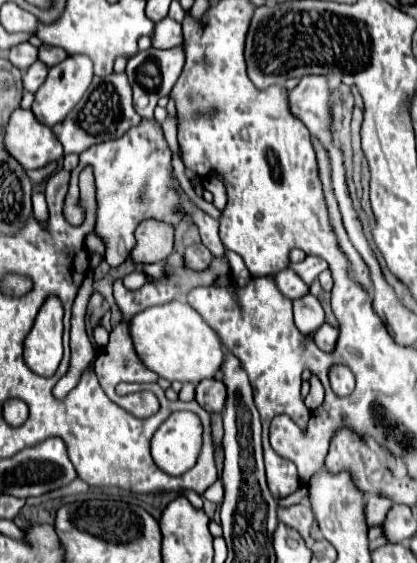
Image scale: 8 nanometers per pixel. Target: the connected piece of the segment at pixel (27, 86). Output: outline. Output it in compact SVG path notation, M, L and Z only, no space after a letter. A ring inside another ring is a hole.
M35 61L25 73L23 73L23 89L35 93L39 89L39 85L45 81L47 77L47 65L41 61Z

